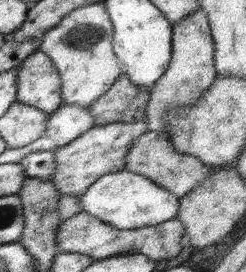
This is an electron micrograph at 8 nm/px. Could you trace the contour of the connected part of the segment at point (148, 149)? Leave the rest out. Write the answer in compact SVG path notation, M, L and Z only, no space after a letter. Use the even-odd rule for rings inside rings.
M147 131L140 136L125 156L124 169L154 181L178 198L186 196L212 174L212 167L203 164L197 157L178 153L165 132Z

